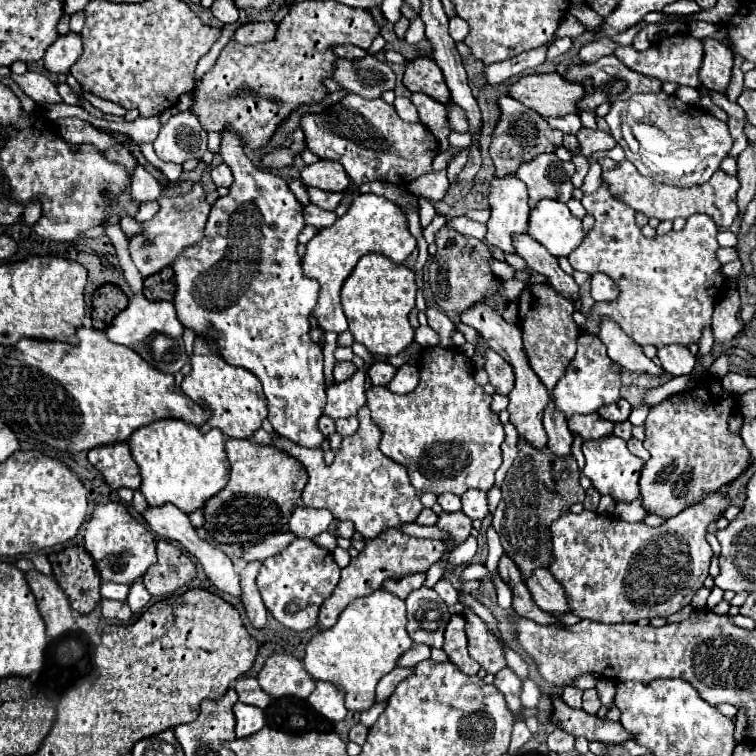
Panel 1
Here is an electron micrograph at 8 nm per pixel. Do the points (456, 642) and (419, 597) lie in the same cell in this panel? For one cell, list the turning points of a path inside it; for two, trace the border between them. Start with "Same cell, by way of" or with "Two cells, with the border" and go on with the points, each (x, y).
Two cells, with the border (442, 649), (444, 645), (446, 626), (448, 625), (451, 616)

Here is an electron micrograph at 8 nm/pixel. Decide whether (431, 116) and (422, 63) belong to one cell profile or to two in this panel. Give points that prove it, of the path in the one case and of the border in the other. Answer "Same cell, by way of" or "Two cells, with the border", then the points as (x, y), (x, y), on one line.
Two cells, with the border (413, 93), (423, 92), (424, 94), (428, 94), (428, 96), (431, 96), (433, 99), (436, 99), (438, 100), (438, 102), (441, 102), (445, 105)

